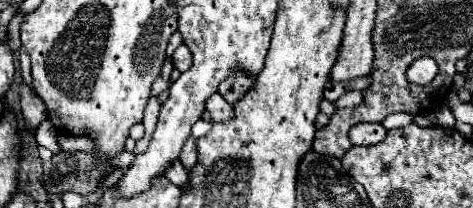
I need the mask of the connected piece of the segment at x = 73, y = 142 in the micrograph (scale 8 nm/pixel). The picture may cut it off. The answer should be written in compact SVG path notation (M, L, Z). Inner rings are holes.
M64 134L60 140L60 150L64 152L74 152L74 150L84 150L84 152L94 152L92 148L92 140L82 140L82 138L76 138L72 134Z

